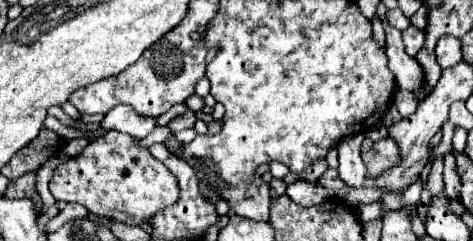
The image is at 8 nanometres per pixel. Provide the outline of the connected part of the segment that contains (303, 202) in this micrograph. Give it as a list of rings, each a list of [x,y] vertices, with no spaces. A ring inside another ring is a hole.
[[[292,182],[288,184],[288,190],[286,194],[300,206],[310,206],[310,204],[316,204],[316,202],[324,202],[328,198],[332,198],[336,192],[332,190],[326,190],[322,186],[318,186],[316,182]]]

